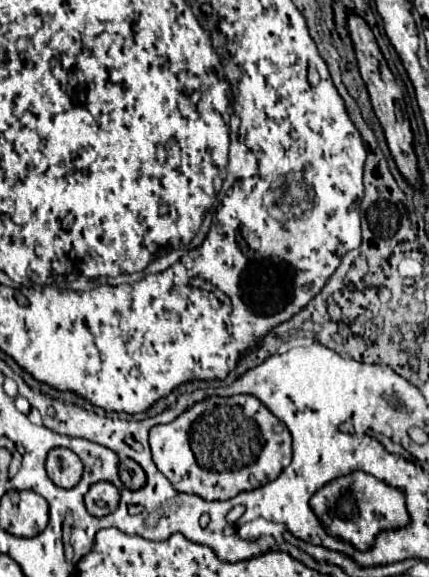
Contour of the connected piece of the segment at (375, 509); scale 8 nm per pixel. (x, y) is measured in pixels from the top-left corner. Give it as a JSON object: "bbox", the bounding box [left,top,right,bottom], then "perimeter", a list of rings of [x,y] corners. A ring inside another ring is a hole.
{"bbox":[309,471,409,551],"perimeter":[[[353,471],[349,475],[343,475],[343,477],[337,477],[333,481],[329,481],[325,487],[321,487],[309,501],[313,513],[319,517],[321,525],[325,527],[325,531],[329,535],[335,535],[337,539],[341,541],[347,541],[351,543],[355,549],[359,551],[367,551],[373,547],[375,543],[375,537],[381,533],[381,531],[387,531],[387,529],[401,529],[405,525],[409,525],[409,513],[407,513],[407,505],[405,505],[405,493],[397,487],[391,487],[379,479],[375,479],[373,475],[365,473],[365,471]],[[343,493],[353,493],[355,501],[357,501],[357,507],[359,507],[359,513],[345,521],[345,519],[339,519],[337,513],[335,513],[335,503],[337,499],[343,495]]]}

